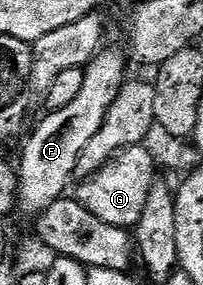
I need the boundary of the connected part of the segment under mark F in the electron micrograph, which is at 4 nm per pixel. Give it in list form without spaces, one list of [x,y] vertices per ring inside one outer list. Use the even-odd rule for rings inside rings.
[[[104,49],[96,54],[95,58],[83,70],[85,84],[81,84],[81,92],[77,100],[60,110],[44,113],[39,127],[26,135],[27,143],[23,146],[23,155],[17,162],[19,175],[19,196],[17,206],[22,210],[35,210],[41,212],[49,208],[58,198],[68,193],[67,185],[75,178],[77,160],[85,149],[85,144],[97,136],[97,128],[105,124],[105,116],[117,100],[119,90],[125,81],[123,73],[127,70],[128,59],[119,50]],[[127,61],[127,62],[126,62]]]

